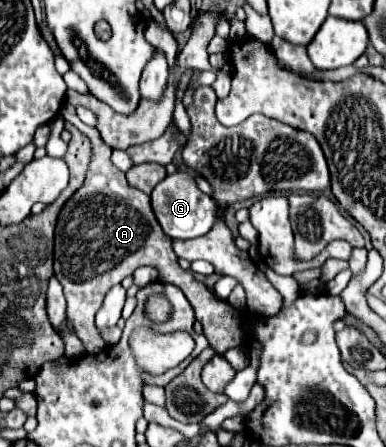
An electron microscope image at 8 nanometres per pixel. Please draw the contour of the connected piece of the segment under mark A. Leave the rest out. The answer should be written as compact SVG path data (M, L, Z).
M65 103L62 107L61 117L72 121L92 143L92 159L86 179L82 187L62 205L54 231L54 275L64 287L64 297L68 303L66 317L72 323L74 333L80 337L86 353L100 353L106 347L94 323L94 315L100 309L106 291L112 285L122 283L122 279L132 275L140 265L156 267L160 281L172 283L184 291L186 299L196 311L196 319L204 327L210 347L224 353L230 347L244 345L242 321L230 309L230 305L218 301L204 283L196 281L192 273L180 269L178 257L172 253L172 239L164 235L152 213L150 197L130 187L124 173L112 165L112 149L104 145L98 129L84 125L73 105Z

